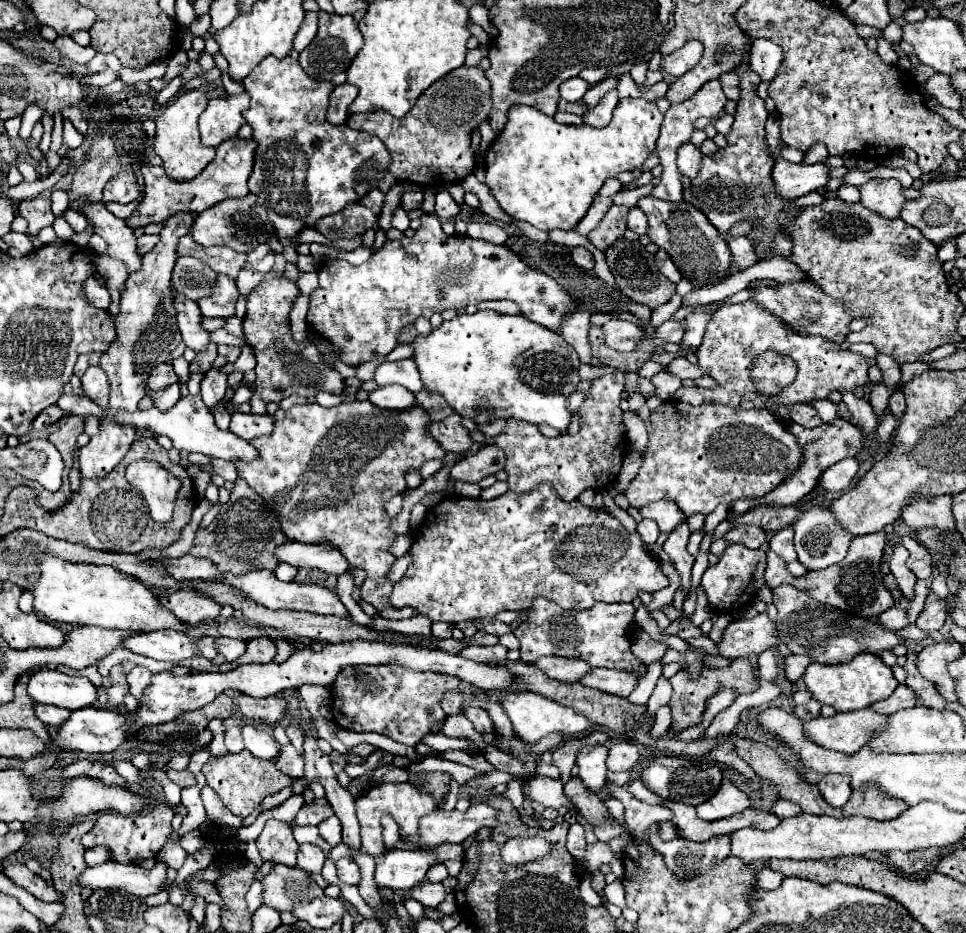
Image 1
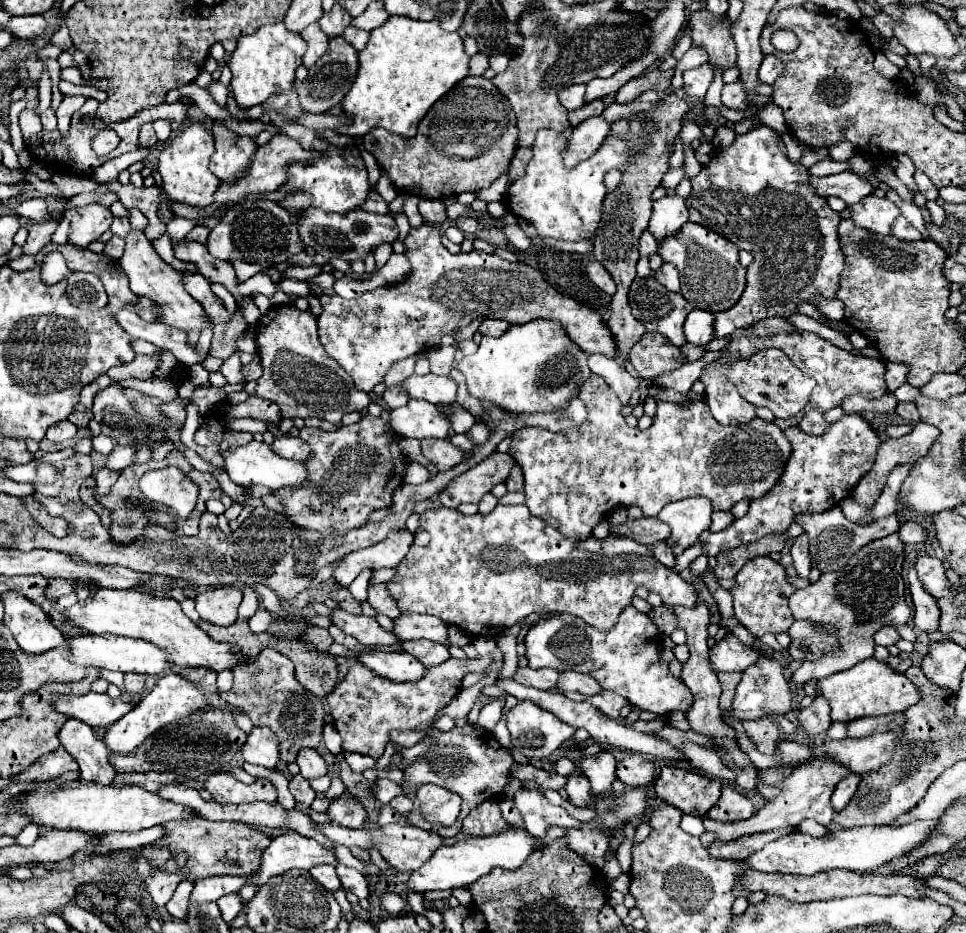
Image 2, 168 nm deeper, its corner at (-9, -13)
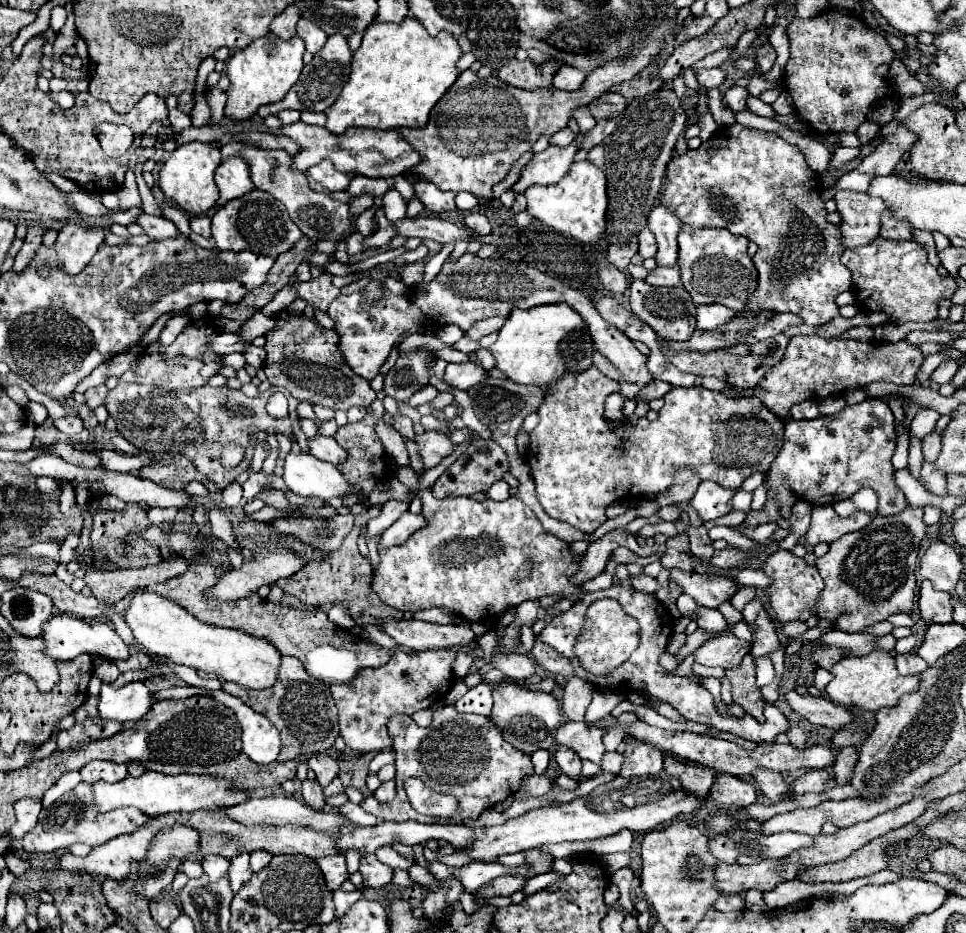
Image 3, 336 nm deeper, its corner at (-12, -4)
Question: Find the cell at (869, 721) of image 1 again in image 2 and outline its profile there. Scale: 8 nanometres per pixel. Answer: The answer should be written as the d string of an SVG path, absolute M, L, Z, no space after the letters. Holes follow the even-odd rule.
M815 758L813 762L807 762L803 766L797 766L795 770L791 770L791 774L785 780L785 786L777 788L777 796L771 798L763 808L759 808L753 818L749 820L741 820L741 822L717 822L707 818L705 820L705 828L717 832L719 840L735 840L741 836L749 836L749 834L757 834L757 832L769 832L769 830L777 830L777 828L789 828L789 826L797 826L801 820L815 820L823 826L829 826L833 820L833 806L831 806L831 794L835 790L835 784L849 776L849 770L845 766L837 766L837 762L825 760L825 758Z

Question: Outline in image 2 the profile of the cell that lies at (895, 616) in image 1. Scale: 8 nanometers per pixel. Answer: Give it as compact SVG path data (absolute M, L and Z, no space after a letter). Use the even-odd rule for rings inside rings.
M885 626L875 634L875 642L881 646L891 646L899 640L899 632L893 626Z

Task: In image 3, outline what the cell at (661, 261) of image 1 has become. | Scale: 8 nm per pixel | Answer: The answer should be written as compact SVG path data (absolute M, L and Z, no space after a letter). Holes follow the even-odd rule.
M656 267L648 273L646 283L654 287L676 287L680 283L680 271L676 267Z

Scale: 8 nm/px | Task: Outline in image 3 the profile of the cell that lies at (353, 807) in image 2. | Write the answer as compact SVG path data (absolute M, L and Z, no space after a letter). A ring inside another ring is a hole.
M452 705L438 707L434 719L428 727L418 727L412 717L392 717L388 721L388 733L392 737L392 747L396 755L396 773L398 789L396 799L390 803L378 803L374 797L362 799L360 807L366 813L372 813L380 821L418 821L418 823L436 823L442 819L418 815L406 797L404 781L408 777L422 777L426 785L440 793L454 795L458 799L458 813L448 819L452 825L464 825L466 819L478 819L478 815L496 803L508 799L520 789L524 777L534 773L530 755L520 753L508 741L504 741L500 729L484 715L462 715Z

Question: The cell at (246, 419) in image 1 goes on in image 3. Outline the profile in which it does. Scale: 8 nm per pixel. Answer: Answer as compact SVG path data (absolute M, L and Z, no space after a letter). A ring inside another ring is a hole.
M316 435L316 437L308 439L308 449L310 449L310 455L314 455L316 459L322 459L322 461L328 461L334 465L344 461L344 457L346 457L344 449L332 437Z

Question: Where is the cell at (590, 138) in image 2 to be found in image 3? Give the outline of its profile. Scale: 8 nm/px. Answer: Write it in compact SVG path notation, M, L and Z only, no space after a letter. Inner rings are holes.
M580 133L568 147L550 145L546 151L536 153L530 159L530 163L524 167L520 181L512 189L516 193L524 193L524 189L534 183L552 185L554 181L560 181L560 177L564 177L564 173L568 173L570 165L574 163L574 157L580 151L582 139L584 139L584 133Z

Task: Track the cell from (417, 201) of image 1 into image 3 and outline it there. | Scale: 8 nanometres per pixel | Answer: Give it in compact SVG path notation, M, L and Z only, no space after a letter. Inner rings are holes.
M428 181L414 183L414 191L416 191L416 197L424 203L424 207L432 213L444 213L444 211L456 209L456 203L454 203L456 195L452 191L440 191L436 185Z

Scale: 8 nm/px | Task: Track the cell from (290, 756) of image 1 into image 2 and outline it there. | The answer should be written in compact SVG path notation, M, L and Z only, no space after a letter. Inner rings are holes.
M301 774L293 776L293 780L289 782L289 790L291 790L293 798L295 798L297 802L305 804L305 806L311 806L311 802L315 800L315 792L311 790L309 782L307 782L307 780L305 780Z

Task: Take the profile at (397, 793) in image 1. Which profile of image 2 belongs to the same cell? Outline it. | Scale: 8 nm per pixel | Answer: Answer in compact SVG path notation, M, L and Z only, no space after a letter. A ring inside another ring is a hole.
M403 794L397 796L397 798L393 798L389 804L391 804L395 810L399 810L401 816L407 816L407 814L411 812L411 806L413 806L413 802L411 802L407 796L403 796Z

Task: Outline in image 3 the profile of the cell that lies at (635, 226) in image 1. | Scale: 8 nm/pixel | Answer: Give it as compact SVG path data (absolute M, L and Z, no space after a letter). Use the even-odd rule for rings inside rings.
M646 227L640 231L640 249L638 253L646 259L646 257L654 257L656 255L656 239L652 237L652 231Z

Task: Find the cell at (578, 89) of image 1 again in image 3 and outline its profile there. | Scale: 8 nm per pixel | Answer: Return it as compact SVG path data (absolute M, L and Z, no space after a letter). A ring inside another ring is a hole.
M564 65L564 67L556 73L556 77L552 79L552 85L554 85L556 89L562 89L562 91L578 91L578 89L582 87L584 79L586 79L586 73L584 73L584 71L576 69L576 67Z

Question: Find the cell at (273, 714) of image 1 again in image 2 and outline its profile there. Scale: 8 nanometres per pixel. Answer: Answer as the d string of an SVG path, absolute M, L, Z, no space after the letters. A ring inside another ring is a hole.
M265 648L249 666L237 666L233 672L233 688L229 692L221 692L219 696L243 708L243 712L251 718L255 726L267 726L281 738L281 762L287 766L295 762L295 756L301 748L319 748L323 740L323 726L327 724L323 698L309 694L295 678L295 668L289 658L283 654Z

